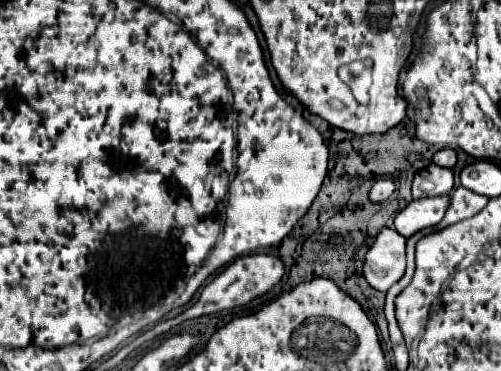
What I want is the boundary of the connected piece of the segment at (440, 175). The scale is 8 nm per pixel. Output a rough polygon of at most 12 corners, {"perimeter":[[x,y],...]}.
{"perimeter":[[435,163],[413,179],[413,197],[453,189],[453,171]]}

